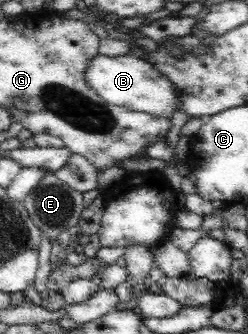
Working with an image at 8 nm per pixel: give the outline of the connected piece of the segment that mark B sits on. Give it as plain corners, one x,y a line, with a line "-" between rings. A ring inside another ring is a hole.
98,54
86,70
88,86
94,88
106,102
114,106
127,108
134,112
144,112
152,118
170,120
173,114
180,112
182,99
180,91
168,76
156,69
150,61
138,55
104,56

